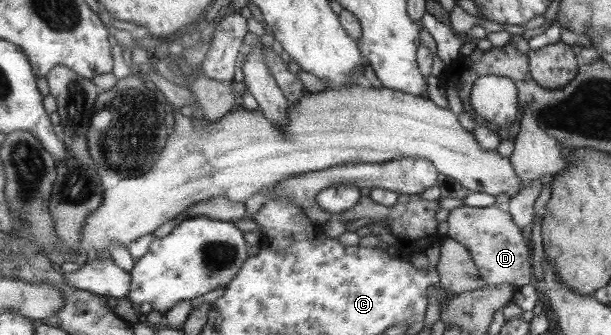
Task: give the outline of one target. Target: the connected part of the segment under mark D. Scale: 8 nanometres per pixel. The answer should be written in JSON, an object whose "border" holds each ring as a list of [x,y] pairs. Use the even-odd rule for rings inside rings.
{"border":[[[463,204],[449,211],[446,219],[448,232],[445,237],[460,242],[468,249],[486,285],[511,284],[517,290],[531,283],[531,265],[519,226],[515,227],[511,218],[509,212],[503,213],[493,205],[480,208]]]}

